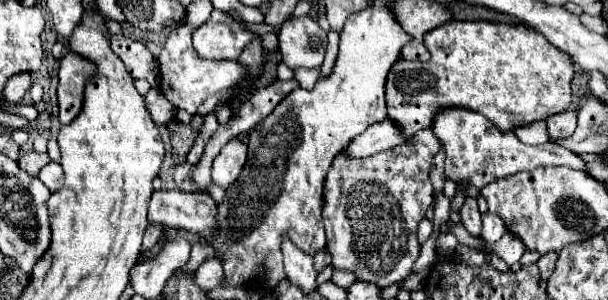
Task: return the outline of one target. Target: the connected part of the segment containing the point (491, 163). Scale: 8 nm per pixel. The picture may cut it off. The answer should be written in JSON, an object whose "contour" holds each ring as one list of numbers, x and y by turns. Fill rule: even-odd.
{"contour":[[447,107,439,109,433,117,433,133,445,145,447,159,445,159,445,175,455,183,471,183,483,189,487,183,495,179,503,179,515,175,519,171,531,171,539,165,565,165,571,169,585,171,585,161,571,153,565,147,549,141,545,145,525,145,521,143,511,131,501,133,491,121,481,117,481,113,473,113,471,109,461,107]]}

